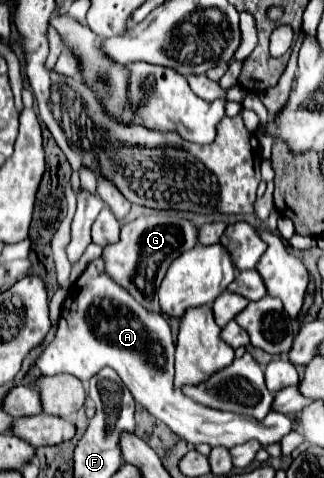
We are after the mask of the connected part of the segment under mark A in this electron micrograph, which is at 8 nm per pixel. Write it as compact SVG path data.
M102 257L94 259L74 287L70 287L56 337L36 365L42 375L70 373L82 381L88 381L104 367L112 367L140 405L166 423L176 435L194 445L208 443L212 447L234 447L250 439L270 445L292 431L292 421L284 413L274 411L264 421L254 421L254 417L206 409L178 393L178 389L174 389L174 339L170 325L160 313L146 313L146 309L142 309L142 305L138 305L138 301L106 273Z

